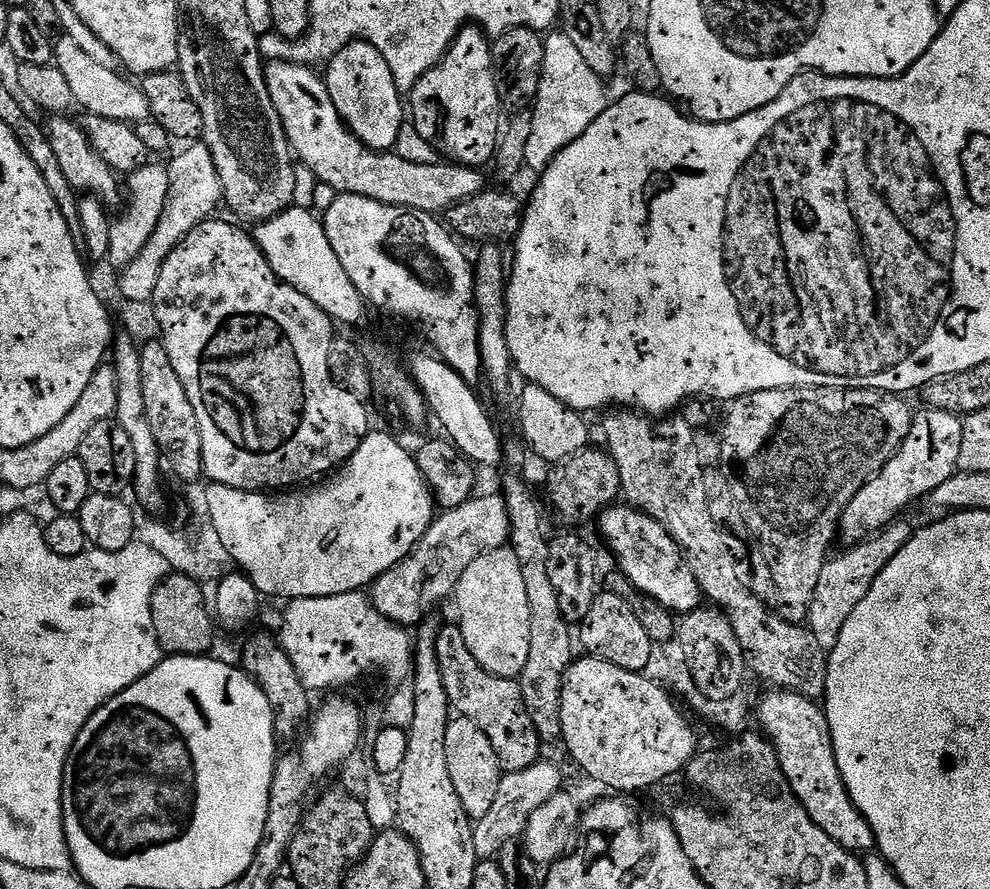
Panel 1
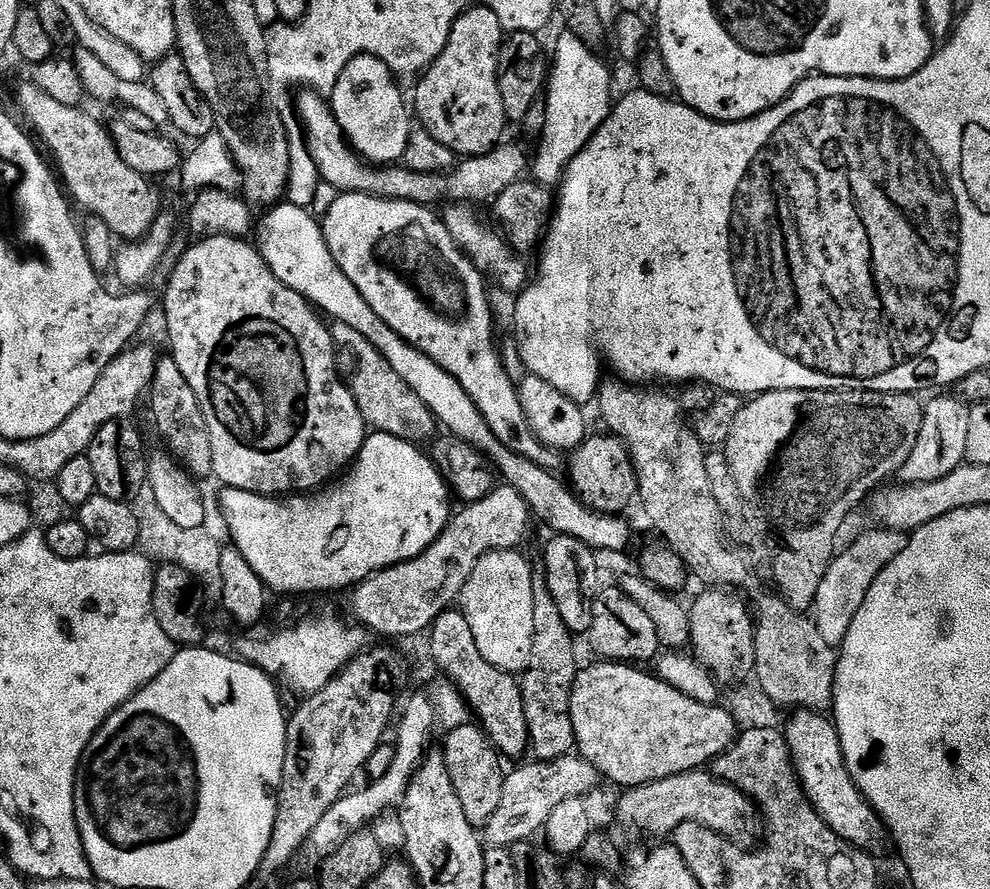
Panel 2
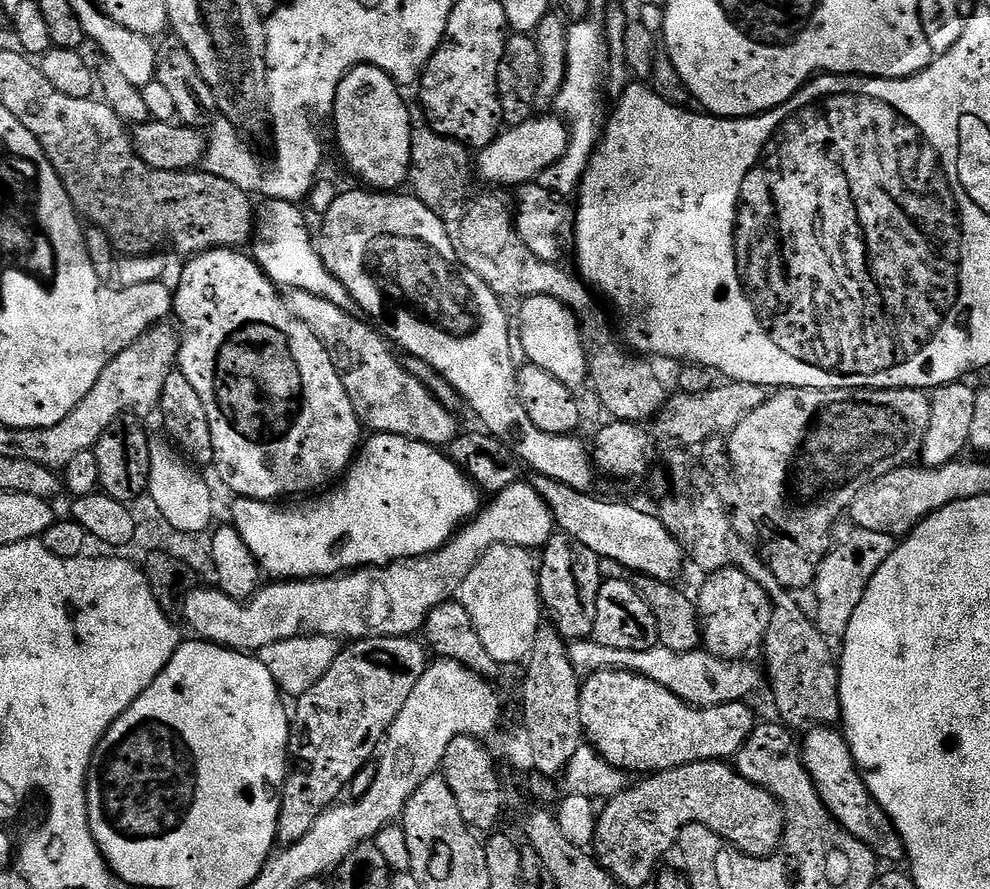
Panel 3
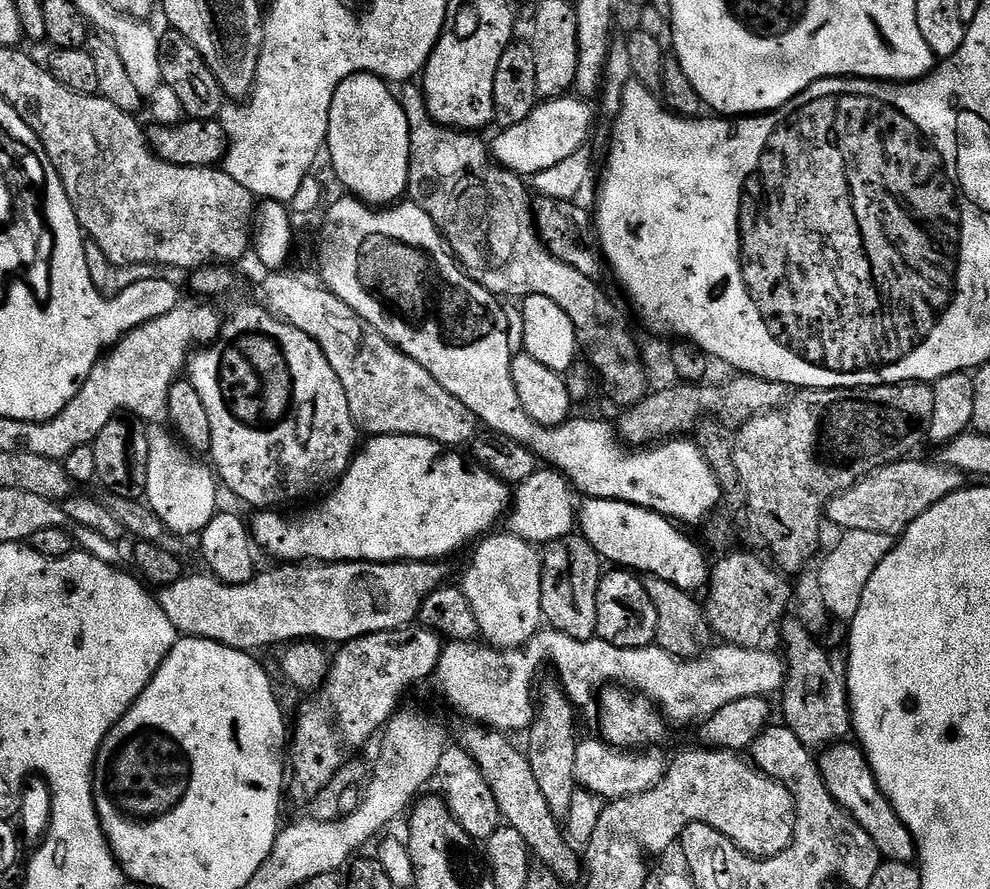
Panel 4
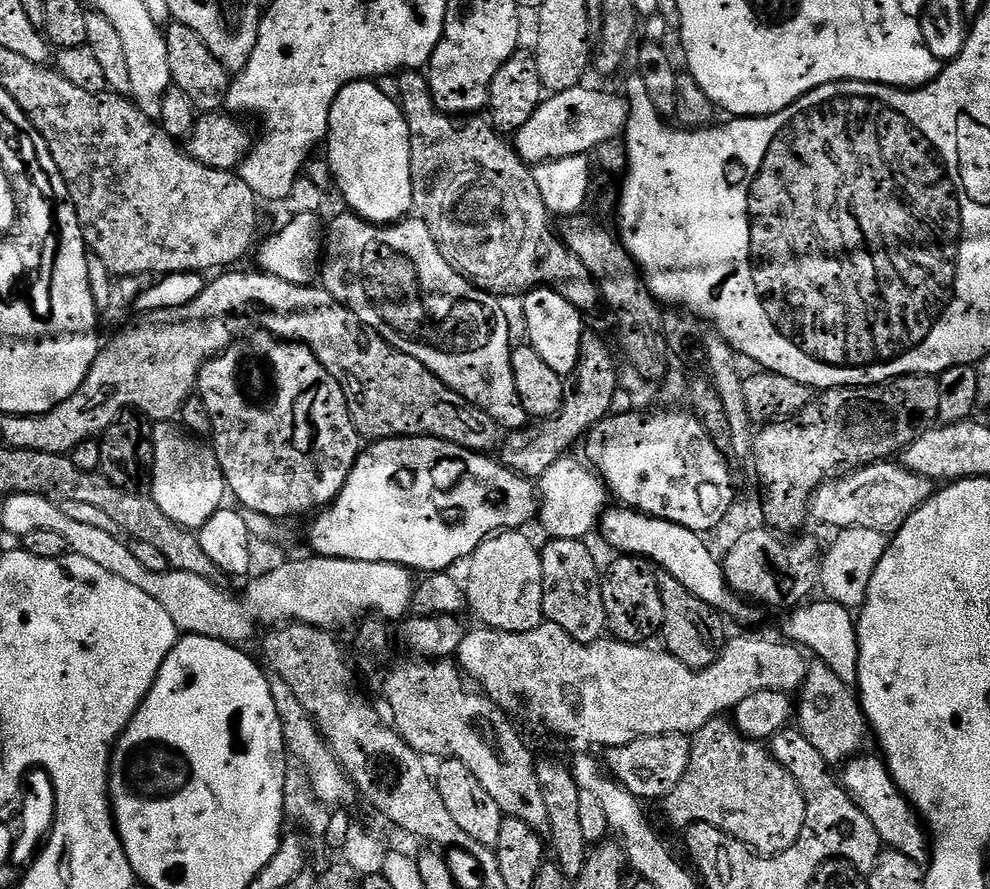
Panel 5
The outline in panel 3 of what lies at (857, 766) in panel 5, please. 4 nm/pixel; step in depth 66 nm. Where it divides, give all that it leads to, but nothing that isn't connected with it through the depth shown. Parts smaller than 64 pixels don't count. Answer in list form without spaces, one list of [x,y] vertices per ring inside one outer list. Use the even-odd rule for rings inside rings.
[[[829,726],[803,733],[802,755],[806,770],[816,783],[818,794],[832,818],[850,834],[854,834],[854,838],[861,840],[881,861],[889,860],[892,863],[889,865],[899,865],[896,863],[905,859],[902,838],[892,825],[892,819],[870,794],[863,775],[854,762],[850,746],[844,739],[843,731]]]

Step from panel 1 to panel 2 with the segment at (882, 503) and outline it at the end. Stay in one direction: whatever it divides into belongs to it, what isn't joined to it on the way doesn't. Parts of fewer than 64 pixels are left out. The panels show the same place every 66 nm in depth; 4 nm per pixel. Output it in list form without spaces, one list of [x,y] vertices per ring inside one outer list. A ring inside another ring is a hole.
[[[959,395],[936,396],[929,404],[923,405],[924,421],[918,442],[914,442],[914,450],[910,450],[910,458],[900,467],[899,479],[904,484],[925,484],[926,482],[938,482],[940,478],[946,478],[954,474],[961,464],[965,463],[966,437],[970,431],[970,407],[960,399]]]

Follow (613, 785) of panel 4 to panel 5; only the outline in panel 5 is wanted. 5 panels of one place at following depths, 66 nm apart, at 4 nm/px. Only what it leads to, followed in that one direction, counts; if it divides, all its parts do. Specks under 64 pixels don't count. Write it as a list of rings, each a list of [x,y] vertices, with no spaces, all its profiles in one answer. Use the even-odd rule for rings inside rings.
[[[687,735],[643,736],[621,748],[607,749],[606,771],[637,800],[649,802],[648,800],[657,799],[656,801],[659,801],[669,796],[674,786],[678,786],[678,782],[682,782],[691,753],[692,741]]]

